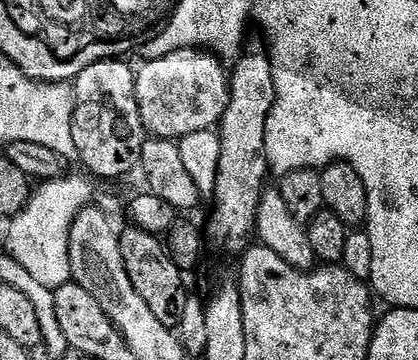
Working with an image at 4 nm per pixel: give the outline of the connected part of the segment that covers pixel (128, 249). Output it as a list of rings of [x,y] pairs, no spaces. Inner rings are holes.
[[[133,225],[127,228],[126,232],[123,230],[119,234],[118,240],[128,277],[132,277],[132,285],[136,285],[136,293],[140,293],[140,298],[147,303],[148,309],[152,309],[152,314],[156,316],[156,321],[160,321],[160,325],[178,329],[188,296],[188,289],[182,284],[184,272],[172,261],[165,242],[159,236]]]

